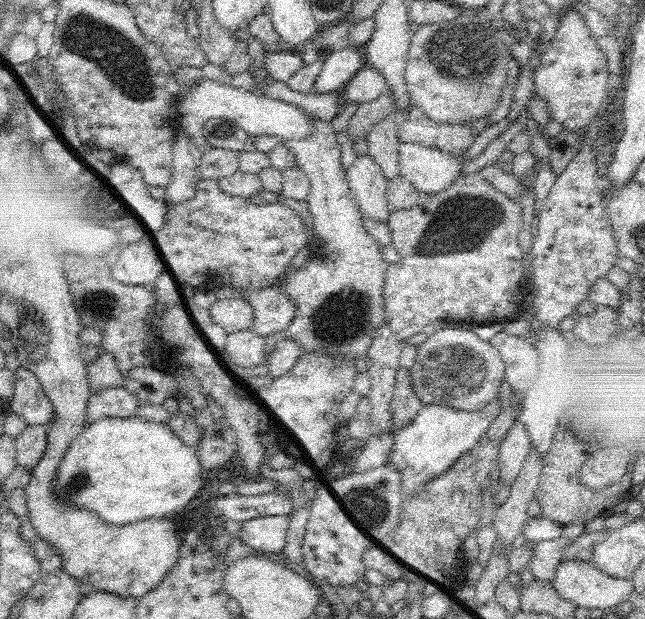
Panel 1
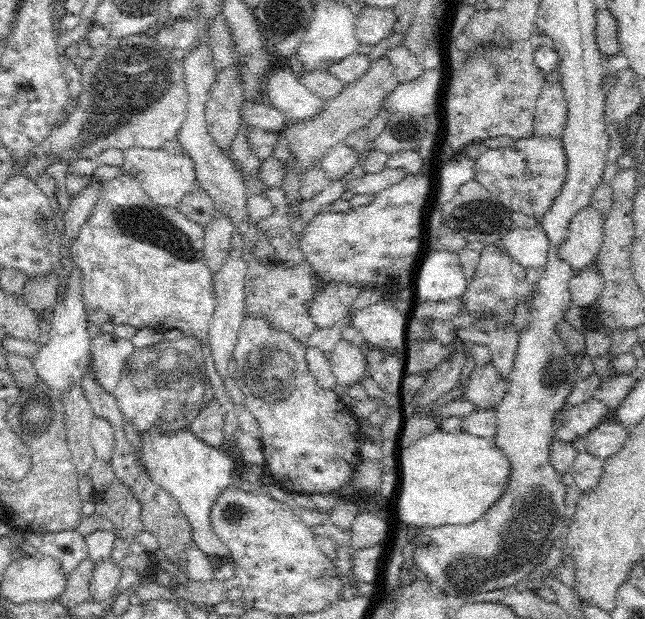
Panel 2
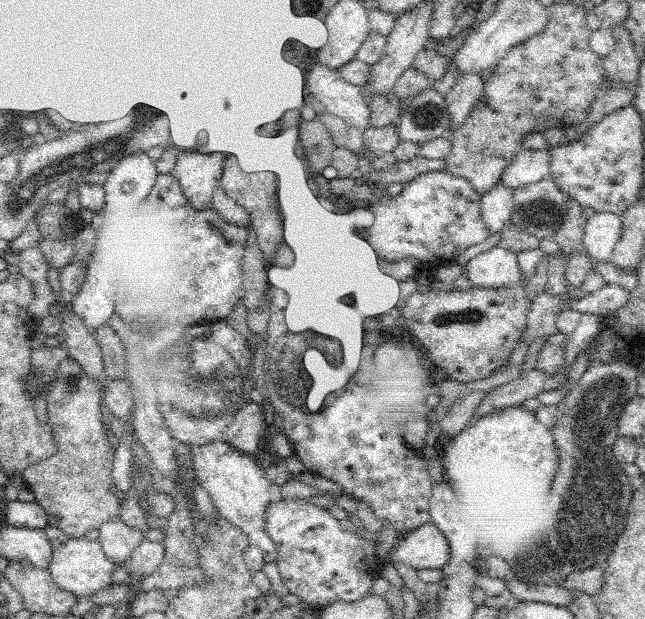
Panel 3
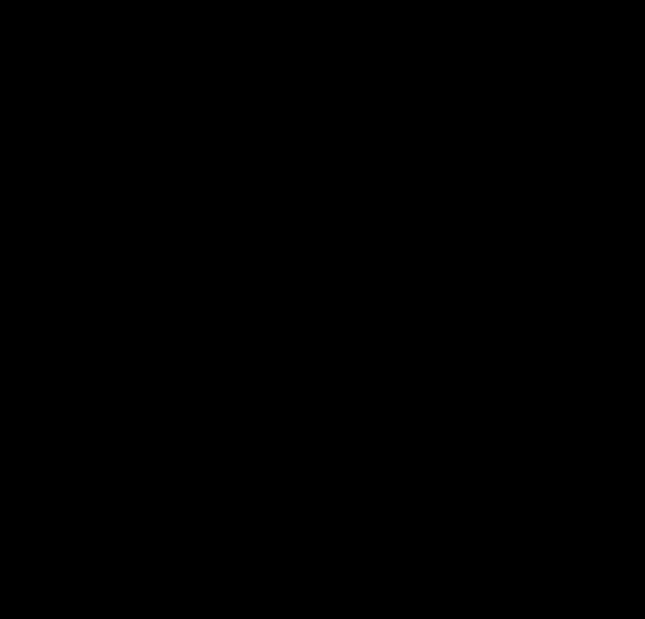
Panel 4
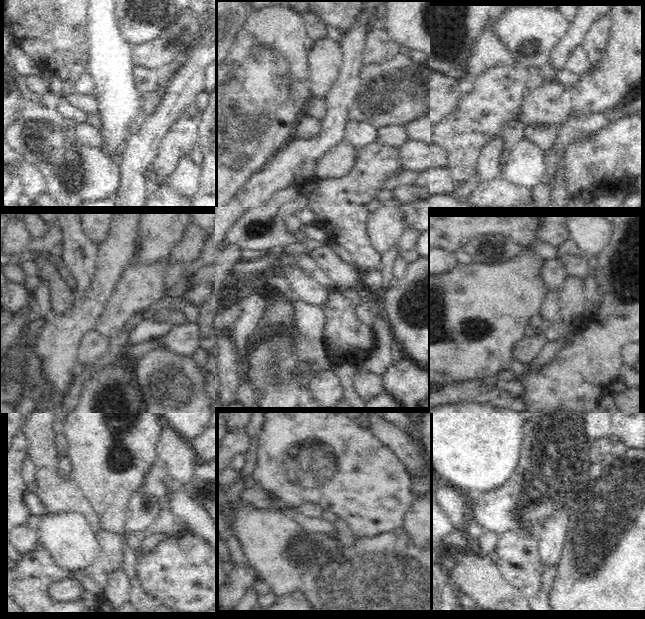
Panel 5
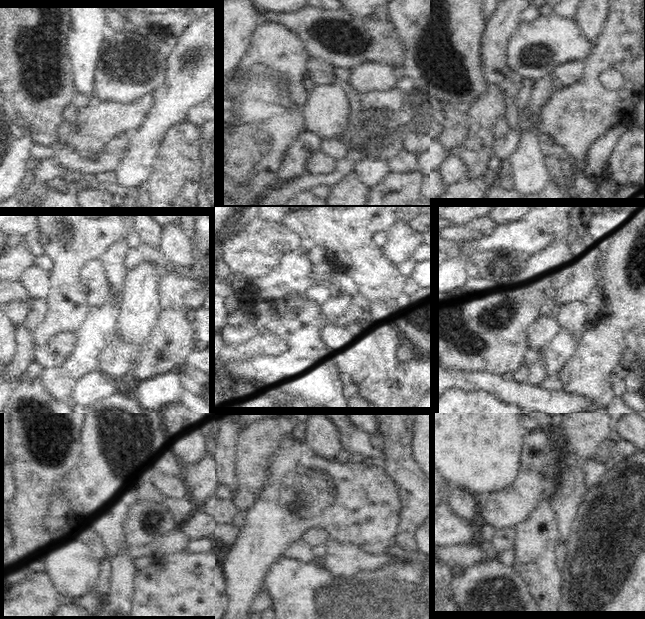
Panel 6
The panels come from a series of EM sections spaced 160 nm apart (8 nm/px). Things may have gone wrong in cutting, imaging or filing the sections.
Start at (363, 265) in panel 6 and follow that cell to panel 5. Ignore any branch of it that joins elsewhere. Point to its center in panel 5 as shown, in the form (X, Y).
(342, 206)

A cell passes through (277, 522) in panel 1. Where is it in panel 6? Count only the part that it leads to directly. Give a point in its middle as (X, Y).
(441, 526)

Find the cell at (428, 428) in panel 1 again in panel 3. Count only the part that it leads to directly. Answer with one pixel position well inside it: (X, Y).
(239, 489)

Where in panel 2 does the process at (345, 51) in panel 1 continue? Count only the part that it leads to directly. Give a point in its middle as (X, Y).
(286, 94)

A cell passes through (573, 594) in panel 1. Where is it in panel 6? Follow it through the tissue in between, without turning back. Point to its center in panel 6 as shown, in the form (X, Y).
(74, 571)

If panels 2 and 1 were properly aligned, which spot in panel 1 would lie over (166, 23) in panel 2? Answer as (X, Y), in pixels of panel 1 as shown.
(430, 7)

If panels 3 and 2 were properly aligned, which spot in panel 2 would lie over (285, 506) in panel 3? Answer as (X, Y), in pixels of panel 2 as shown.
(247, 516)

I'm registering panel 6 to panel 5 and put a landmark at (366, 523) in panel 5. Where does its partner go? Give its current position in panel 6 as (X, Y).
(368, 549)

